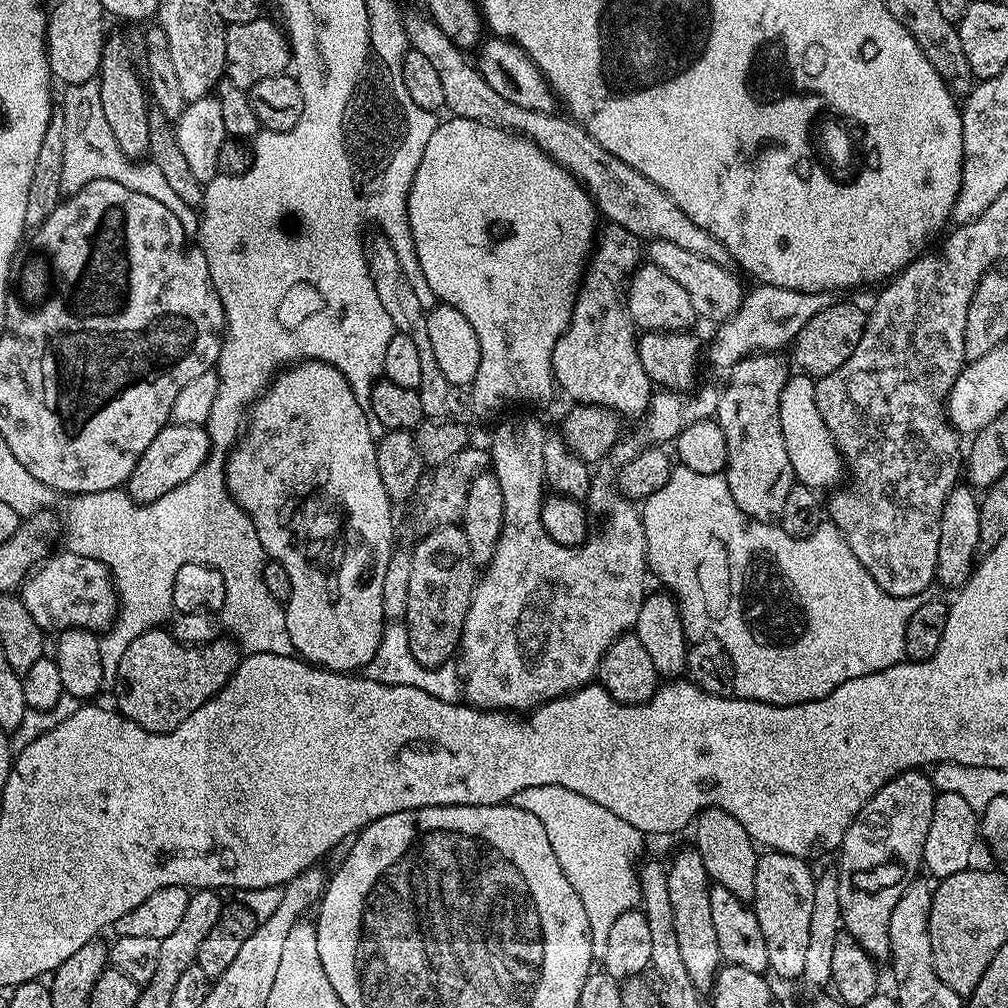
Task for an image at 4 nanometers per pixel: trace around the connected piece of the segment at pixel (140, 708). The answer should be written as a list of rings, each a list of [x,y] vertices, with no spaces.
[[[163,627],[152,628],[146,634],[138,634],[134,642],[130,642],[126,654],[122,654],[122,662],[118,662],[116,671],[116,704],[120,715],[130,722],[142,726],[147,732],[172,732],[179,724],[186,722],[198,706],[202,706],[209,696],[217,696],[228,685],[228,679],[242,659],[241,649],[231,638],[217,638],[203,646],[179,644],[172,637],[171,631]]]

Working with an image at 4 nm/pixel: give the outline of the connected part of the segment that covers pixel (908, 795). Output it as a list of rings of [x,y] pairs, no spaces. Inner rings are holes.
[[[909,770],[898,774],[886,786],[872,795],[871,800],[862,806],[854,822],[846,830],[844,841],[838,849],[840,869],[834,875],[838,882],[838,901],[841,907],[840,923],[843,931],[849,932],[871,956],[873,961],[887,961],[890,957],[890,914],[898,906],[898,898],[912,885],[921,871],[926,846],[926,830],[930,830],[930,818],[934,814],[934,802],[938,791],[932,784],[931,775],[920,770]]]

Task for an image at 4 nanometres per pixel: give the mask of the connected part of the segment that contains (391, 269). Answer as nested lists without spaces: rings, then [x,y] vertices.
[[[376,234],[372,241],[367,241],[364,257],[368,263],[368,273],[374,282],[374,294],[378,294],[378,302],[382,302],[384,315],[390,318],[396,332],[406,334],[414,341],[414,347],[418,350],[420,365],[422,365],[422,378],[418,381],[415,390],[422,398],[424,415],[429,420],[445,419],[449,415],[448,399],[451,398],[452,392],[454,393],[454,385],[446,382],[446,374],[442,374],[438,361],[434,359],[434,349],[430,343],[426,326],[428,313],[422,306],[422,302],[418,302],[418,294],[414,294],[414,286],[406,270],[402,270],[402,262],[394,246],[390,246],[390,242],[383,234]]]

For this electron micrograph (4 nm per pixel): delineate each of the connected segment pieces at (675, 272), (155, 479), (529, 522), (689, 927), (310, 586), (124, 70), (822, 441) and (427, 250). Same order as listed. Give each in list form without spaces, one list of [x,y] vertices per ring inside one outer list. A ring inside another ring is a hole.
[[[649,240],[646,244],[647,263],[658,266],[665,274],[670,274],[694,305],[697,317],[703,320],[723,322],[731,318],[742,306],[746,295],[746,288],[740,285],[741,277],[731,267],[723,268],[718,262],[710,262],[710,258],[702,258],[698,254],[690,254],[690,250],[682,250],[682,246],[674,246],[674,242]]]
[[[169,422],[162,430],[158,430],[154,442],[146,446],[146,454],[138,458],[128,479],[126,491],[138,504],[154,502],[162,498],[162,494],[170,494],[174,486],[182,486],[186,478],[191,478],[198,471],[198,466],[206,462],[211,451],[212,443],[208,437],[207,427]]]
[[[512,416],[492,432],[490,468],[498,478],[498,486],[502,486],[502,534],[492,561],[476,581],[458,653],[463,699],[474,708],[490,712],[527,714],[548,700],[557,700],[593,683],[602,654],[619,636],[635,629],[646,595],[644,572],[646,576],[649,571],[649,533],[641,509],[620,493],[611,471],[592,477],[586,507],[594,523],[583,544],[559,544],[546,534],[542,526],[542,506],[546,499],[542,466],[545,435],[544,424],[536,416]]]
[[[694,846],[684,848],[672,864],[667,865],[670,906],[674,910],[674,931],[678,946],[682,949],[682,962],[690,973],[690,982],[702,994],[707,993],[716,979],[716,973],[722,967],[718,938],[714,931],[714,917],[710,911],[710,890],[713,883],[706,874],[706,865],[702,863],[702,854]]]
[[[306,360],[277,372],[264,395],[256,397],[250,408],[246,431],[241,435],[236,447],[229,452],[228,463],[224,465],[224,478],[228,481],[228,491],[254,522],[265,553],[271,559],[282,562],[282,566],[286,566],[286,574],[290,574],[292,593],[286,601],[284,617],[286,630],[290,630],[290,642],[294,642],[294,653],[298,654],[301,660],[306,660],[317,668],[326,668],[330,672],[356,674],[365,669],[370,658],[374,658],[374,654],[377,653],[386,627],[382,606],[382,584],[386,582],[386,566],[394,551],[394,543],[392,544],[394,505],[386,494],[386,486],[382,486],[382,474],[378,474],[376,440],[372,429],[368,426],[368,417],[369,413],[360,404],[360,399],[354,394],[350,382],[337,365],[327,364],[321,360]]]
[[[109,35],[104,41],[104,53],[98,73],[98,91],[102,94],[102,110],[110,130],[114,130],[114,139],[118,142],[122,154],[131,160],[147,157],[150,146],[150,122],[148,121],[149,93],[145,81],[136,73],[136,64],[132,61],[132,52],[120,36]]]
[[[803,374],[789,375],[786,386],[782,386],[778,418],[782,422],[782,438],[786,442],[786,454],[790,454],[793,477],[808,488],[835,489],[839,485],[836,483],[845,479],[846,465],[826,422],[822,422],[822,414],[818,414],[816,380],[813,377]]]
[[[449,115],[447,119],[448,120],[441,119],[436,125],[434,134],[430,134],[430,142],[426,142],[426,150],[422,153],[422,162],[418,162],[418,170],[414,174],[414,182],[410,186],[410,194],[408,195],[408,221],[410,222],[410,230],[412,231],[414,250],[416,251],[416,257],[418,258],[418,266],[426,278],[426,286],[430,286],[430,290],[436,296],[437,301],[441,304],[449,304],[458,310],[462,310],[462,315],[466,317],[466,322],[470,322],[470,326],[474,326],[474,334],[478,334],[480,361],[478,362],[478,374],[470,386],[473,406],[480,412],[488,412],[491,408],[508,408],[511,404],[540,404],[543,400],[551,398],[552,388],[554,392],[554,377],[552,375],[552,355],[554,354],[554,346],[558,342],[560,335],[566,330],[566,326],[572,317],[572,311],[576,305],[576,294],[580,291],[580,281],[584,279],[584,269],[588,266],[594,247],[594,241],[598,235],[598,223],[596,224],[596,220],[598,221],[598,211],[596,209],[596,203],[592,200],[591,194],[585,190],[584,185],[581,184],[575,176],[569,174],[566,169],[561,168],[558,161],[550,159],[533,140],[528,140],[524,136],[517,136],[515,132],[507,132],[505,128],[495,128],[492,124],[483,124],[477,120],[471,120],[470,118]]]

